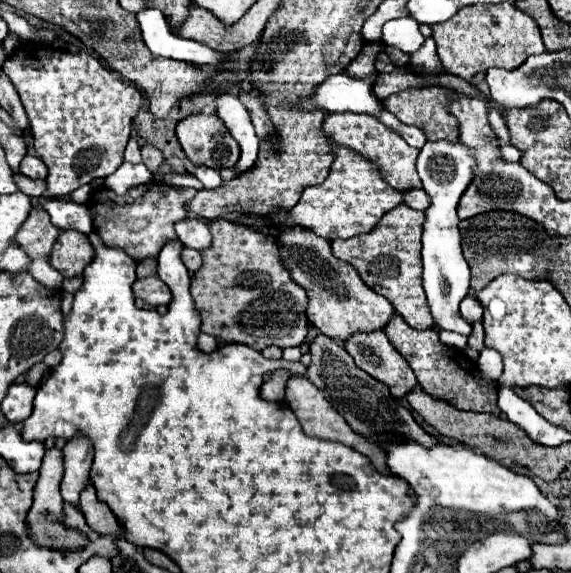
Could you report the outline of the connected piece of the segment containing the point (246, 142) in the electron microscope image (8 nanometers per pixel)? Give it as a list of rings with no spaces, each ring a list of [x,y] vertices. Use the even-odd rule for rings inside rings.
[[[224,92],[218,98],[218,110],[216,114],[224,120],[226,128],[234,136],[234,140],[240,144],[240,160],[236,164],[238,174],[245,172],[254,166],[259,152],[259,140],[252,127],[248,108],[238,100],[236,94]]]

